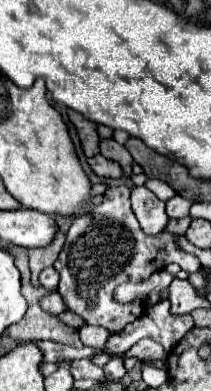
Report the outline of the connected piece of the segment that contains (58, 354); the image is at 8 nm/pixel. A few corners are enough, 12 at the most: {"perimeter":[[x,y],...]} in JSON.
{"perimeter":[[52,341],[35,342],[43,361],[89,358],[91,348],[67,348]]}

